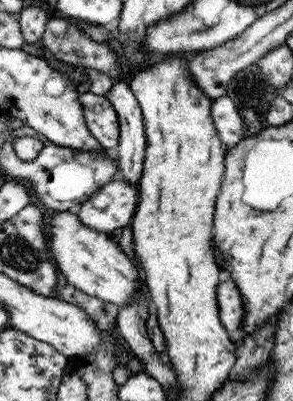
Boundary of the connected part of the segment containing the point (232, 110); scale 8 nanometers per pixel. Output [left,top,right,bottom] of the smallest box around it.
[212,96,243,148]

